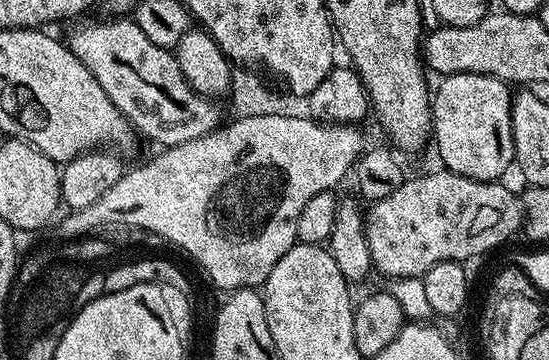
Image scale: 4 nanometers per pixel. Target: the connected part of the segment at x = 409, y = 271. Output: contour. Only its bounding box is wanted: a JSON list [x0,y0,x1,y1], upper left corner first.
[364,170,524,279]

